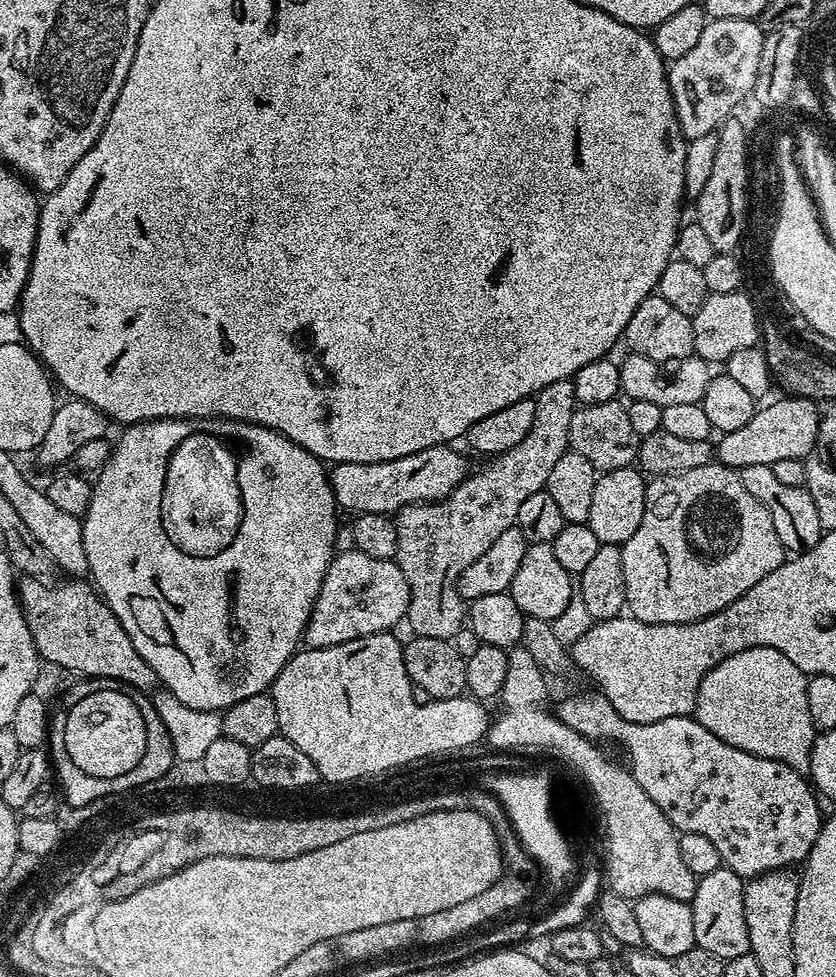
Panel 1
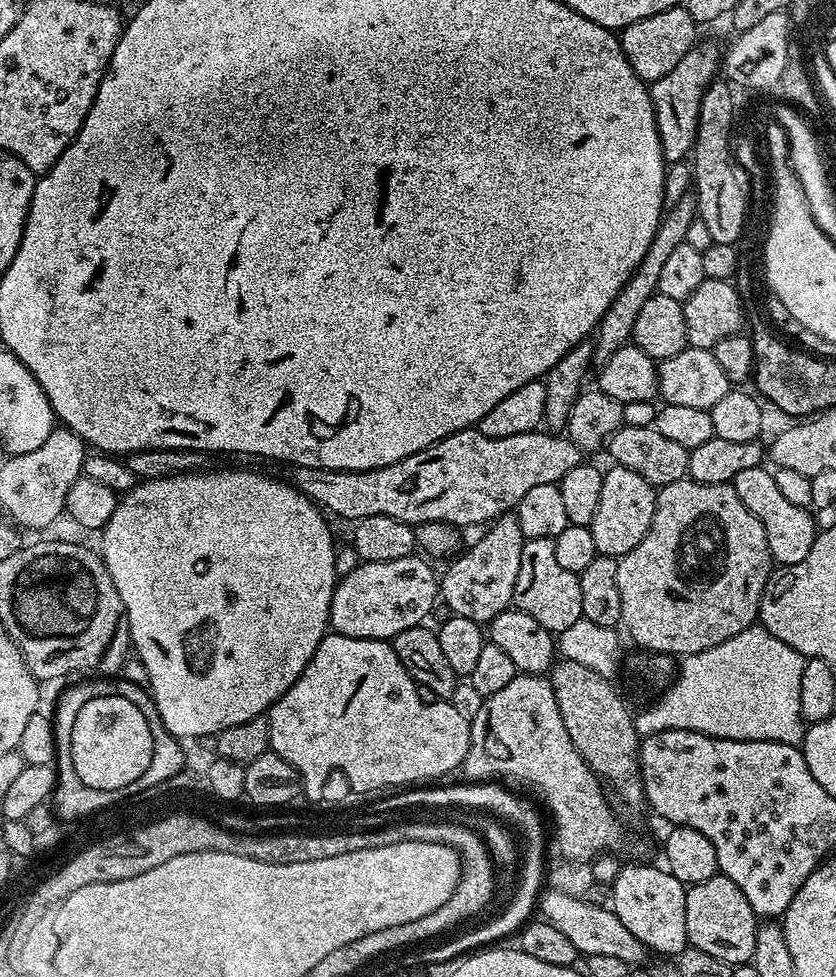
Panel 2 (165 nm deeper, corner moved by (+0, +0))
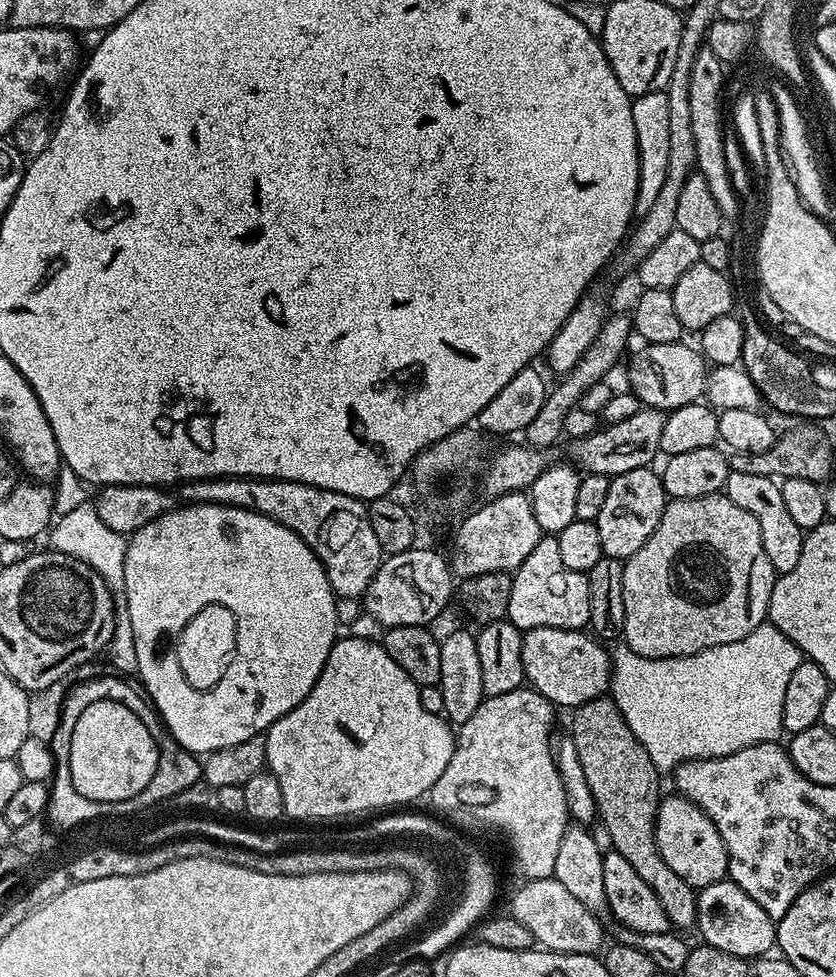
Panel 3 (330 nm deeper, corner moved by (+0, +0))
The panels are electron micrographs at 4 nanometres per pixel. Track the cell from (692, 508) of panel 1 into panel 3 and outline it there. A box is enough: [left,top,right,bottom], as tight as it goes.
[622,492,778,660]

